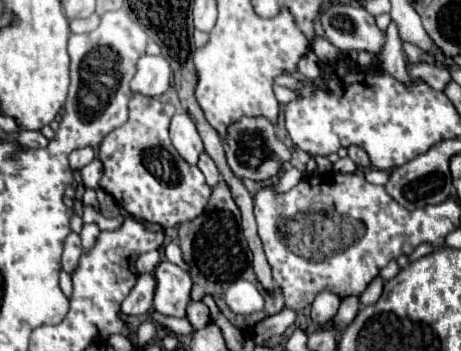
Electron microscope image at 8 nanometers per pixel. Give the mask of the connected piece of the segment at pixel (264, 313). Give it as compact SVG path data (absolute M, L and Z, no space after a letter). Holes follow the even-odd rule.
M220 181L214 189L212 189L212 197L204 209L202 215L198 215L192 221L186 221L180 225L180 249L182 249L182 257L190 267L190 275L194 281L194 289L192 289L192 299L194 301L202 301L204 295L212 295L218 303L218 307L222 309L222 313L232 321L234 327L238 327L240 331L248 331L252 329L256 323L260 323L262 319L276 315L278 311L282 311L284 307L284 299L282 295L270 295L256 279L254 269L252 269L252 255L250 249L246 245L246 239L242 235L242 217L240 217L240 209L236 207L230 189L226 187L224 181ZM240 275L244 275L244 279L252 281L258 291L262 293L266 305L260 313L252 313L252 315L234 315L224 307L224 291L228 289L228 285L232 281L236 281Z

